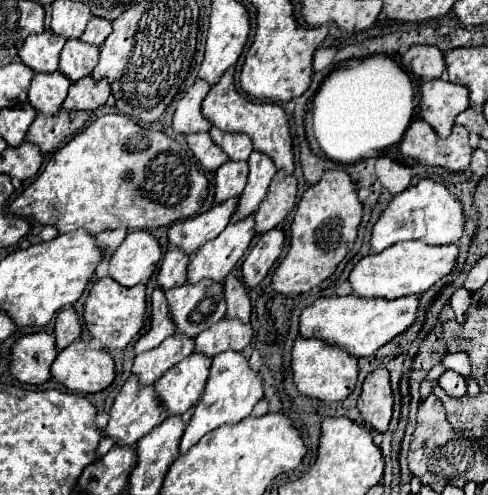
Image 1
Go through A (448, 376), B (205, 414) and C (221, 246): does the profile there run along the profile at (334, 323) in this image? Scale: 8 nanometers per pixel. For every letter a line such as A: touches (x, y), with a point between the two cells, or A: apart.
A: apart
B: apart
C: apart

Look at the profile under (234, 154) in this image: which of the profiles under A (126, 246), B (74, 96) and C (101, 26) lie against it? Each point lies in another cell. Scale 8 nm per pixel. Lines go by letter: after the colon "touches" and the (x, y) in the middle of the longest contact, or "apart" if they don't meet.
A: apart
B: apart
C: apart

